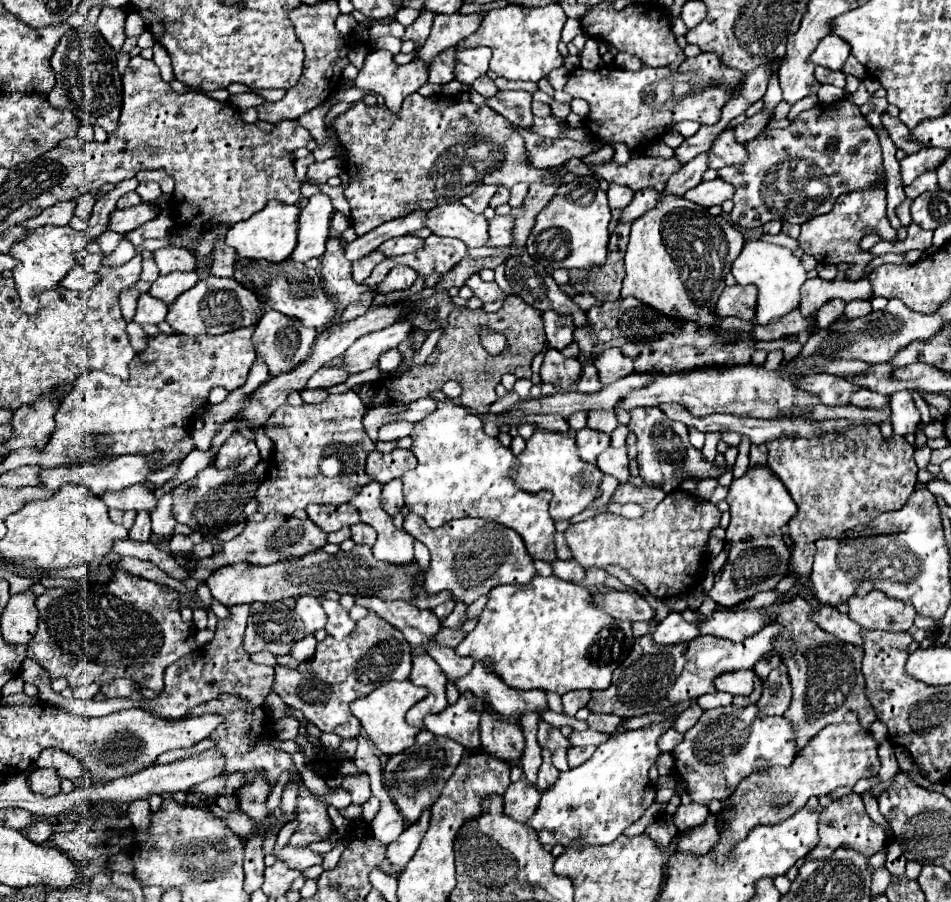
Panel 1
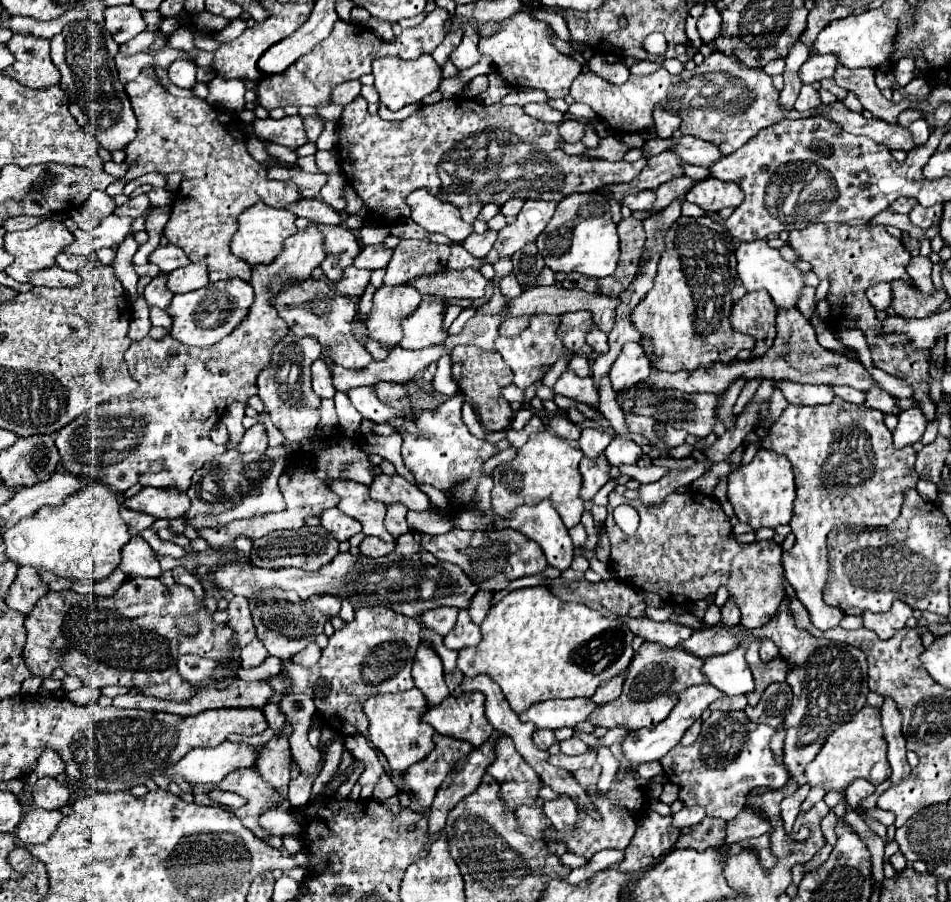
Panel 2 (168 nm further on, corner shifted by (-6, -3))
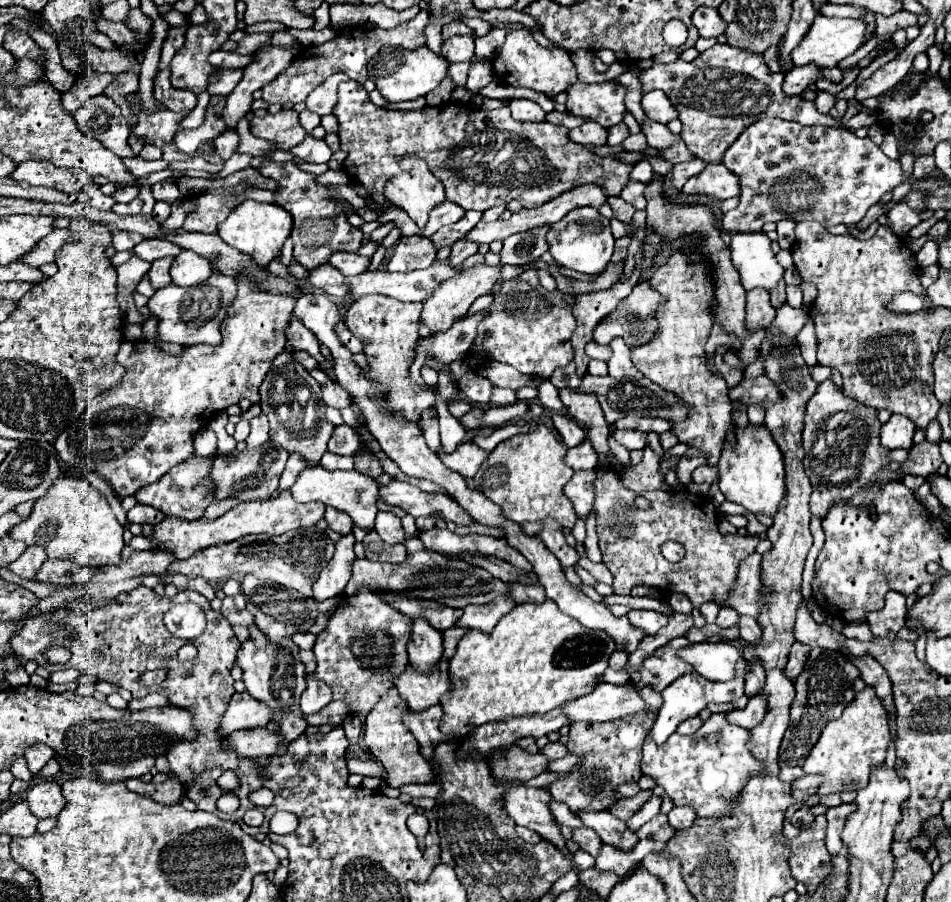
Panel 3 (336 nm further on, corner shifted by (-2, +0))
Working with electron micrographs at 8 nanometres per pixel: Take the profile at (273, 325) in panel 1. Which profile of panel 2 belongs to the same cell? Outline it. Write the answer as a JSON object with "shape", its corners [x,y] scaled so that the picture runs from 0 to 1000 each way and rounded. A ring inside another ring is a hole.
{"shape":[[[303,369],[290,376],[284,402],[271,416],[271,440],[278,445],[278,453],[286,469],[301,484],[301,496],[328,484],[332,478],[336,442],[330,438],[326,427],[326,405],[336,396],[336,389],[339,382],[330,374],[313,374]]]}

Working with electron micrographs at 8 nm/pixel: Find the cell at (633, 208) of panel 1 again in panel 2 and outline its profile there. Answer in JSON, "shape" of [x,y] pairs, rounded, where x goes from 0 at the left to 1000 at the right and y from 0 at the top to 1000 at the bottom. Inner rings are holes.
{"shape":[[[713,196],[713,198],[707,198],[707,201],[700,201],[696,203],[692,210],[690,210],[690,223],[688,223],[688,234],[696,234],[698,229],[702,229],[705,223],[717,218],[726,207],[730,205],[730,201],[726,196]]]}

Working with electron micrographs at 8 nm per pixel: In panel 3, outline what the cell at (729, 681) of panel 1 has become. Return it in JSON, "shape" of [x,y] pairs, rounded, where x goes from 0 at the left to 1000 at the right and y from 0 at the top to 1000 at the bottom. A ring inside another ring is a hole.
{"shape":[[[736,712],[717,718],[713,727],[742,754],[757,756],[772,752],[772,736],[778,723],[766,712]]]}

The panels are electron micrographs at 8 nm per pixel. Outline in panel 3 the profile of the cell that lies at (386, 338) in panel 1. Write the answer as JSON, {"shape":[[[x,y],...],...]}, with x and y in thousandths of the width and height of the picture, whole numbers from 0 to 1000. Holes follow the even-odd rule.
{"shape":[[[498,293],[494,297],[488,297],[486,302],[482,302],[477,308],[469,310],[467,315],[461,315],[458,324],[446,333],[446,344],[444,344],[444,357],[452,364],[454,370],[458,368],[467,368],[469,364],[473,364],[482,353],[490,350],[492,341],[496,339],[496,335],[509,326],[515,326],[515,322],[519,319],[522,310],[528,304],[528,293],[524,295],[513,295],[513,293]]]}

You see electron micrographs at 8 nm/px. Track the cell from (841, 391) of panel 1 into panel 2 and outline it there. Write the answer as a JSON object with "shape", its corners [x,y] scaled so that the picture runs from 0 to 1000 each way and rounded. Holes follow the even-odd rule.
{"shape":[[[820,422],[816,429],[822,431],[833,449],[864,449],[877,442],[877,431],[871,427],[839,427],[833,422]]]}

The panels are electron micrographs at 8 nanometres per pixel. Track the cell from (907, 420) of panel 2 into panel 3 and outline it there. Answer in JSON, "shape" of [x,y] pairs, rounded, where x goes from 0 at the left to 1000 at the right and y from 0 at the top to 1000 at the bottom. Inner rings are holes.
{"shape":[[[938,459],[938,463],[927,470],[925,475],[925,492],[934,499],[940,499],[940,497],[957,497],[961,490],[961,468],[957,468],[953,461],[946,461],[946,459]]]}

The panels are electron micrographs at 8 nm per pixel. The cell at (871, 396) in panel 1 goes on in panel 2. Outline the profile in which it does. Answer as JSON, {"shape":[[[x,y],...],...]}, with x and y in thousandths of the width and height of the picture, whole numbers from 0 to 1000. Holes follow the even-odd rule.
{"shape":[[[877,429],[879,438],[892,447],[898,447],[898,449],[909,449],[909,436],[902,433],[902,431],[896,431],[896,429]]]}

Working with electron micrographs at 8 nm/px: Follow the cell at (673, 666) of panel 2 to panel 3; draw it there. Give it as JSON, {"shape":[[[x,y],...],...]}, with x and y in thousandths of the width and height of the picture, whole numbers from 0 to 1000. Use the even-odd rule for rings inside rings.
{"shape":[[[683,763],[669,765],[679,778],[683,778],[683,787],[658,794],[658,798],[646,798],[641,803],[599,803],[599,820],[595,829],[601,836],[612,838],[612,843],[608,845],[608,849],[604,849],[604,854],[597,856],[595,863],[585,865],[572,874],[580,880],[583,887],[593,889],[604,905],[608,905],[612,898],[639,898],[644,891],[648,891],[648,874],[658,867],[671,867],[675,860],[675,825],[688,803],[688,796],[696,780],[696,772],[692,767],[683,767]]]}

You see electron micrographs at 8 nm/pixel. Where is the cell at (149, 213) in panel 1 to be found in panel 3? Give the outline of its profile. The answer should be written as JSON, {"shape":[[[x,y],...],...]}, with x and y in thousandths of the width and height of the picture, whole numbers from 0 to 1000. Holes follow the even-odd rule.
{"shape":[[[55,255],[50,262],[46,262],[27,284],[21,284],[19,288],[25,293],[32,293],[34,297],[42,297],[44,293],[57,290],[57,282],[65,271],[74,264],[74,255]]]}

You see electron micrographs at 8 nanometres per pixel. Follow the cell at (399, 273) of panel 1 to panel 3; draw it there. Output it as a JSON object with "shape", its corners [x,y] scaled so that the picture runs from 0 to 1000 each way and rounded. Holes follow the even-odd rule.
{"shape":[[[383,328],[381,333],[370,335],[364,344],[362,359],[364,364],[381,377],[383,392],[387,399],[387,410],[383,417],[400,428],[391,428],[387,439],[402,441],[404,446],[397,448],[400,455],[412,455],[423,459],[427,468],[440,470],[444,457],[458,446],[458,439],[452,430],[437,426],[431,421],[431,406],[435,401],[435,386],[442,377],[440,373],[440,353],[444,346],[444,335],[423,335],[408,328]]]}

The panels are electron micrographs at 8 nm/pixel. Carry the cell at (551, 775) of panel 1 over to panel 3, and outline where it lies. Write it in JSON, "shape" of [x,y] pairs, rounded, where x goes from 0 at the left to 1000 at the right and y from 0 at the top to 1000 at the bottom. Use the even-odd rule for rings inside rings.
{"shape":[[[610,918],[610,920],[604,920],[604,933],[610,936],[612,942],[616,942],[618,947],[623,947],[625,951],[629,949],[631,940],[633,940],[633,931],[629,929],[629,925],[620,918]]]}

